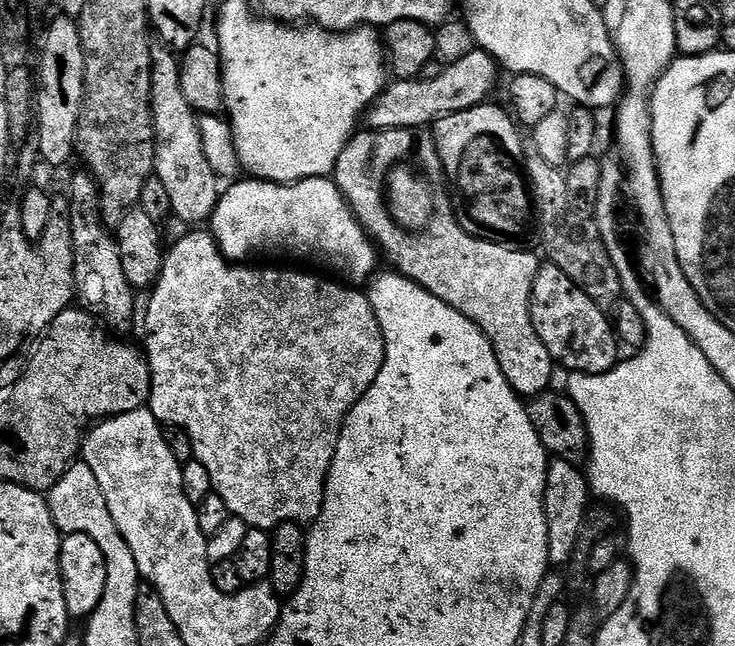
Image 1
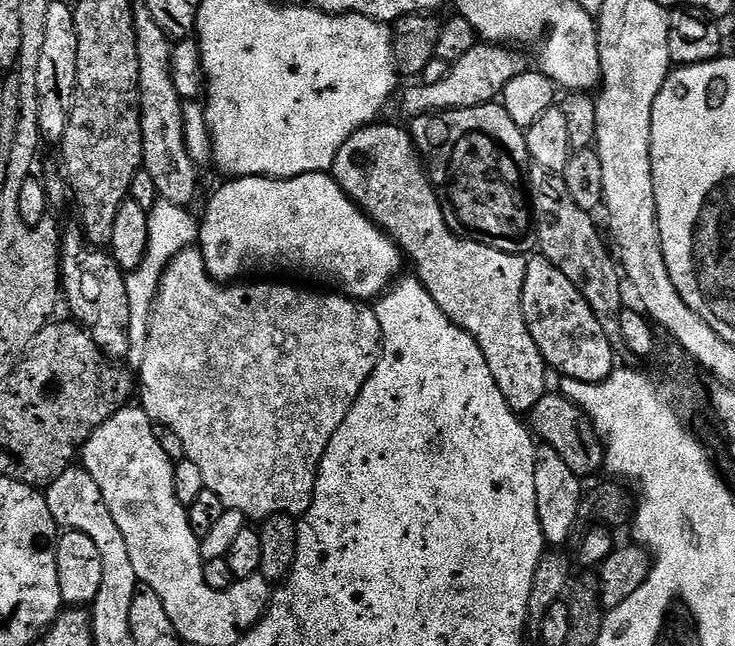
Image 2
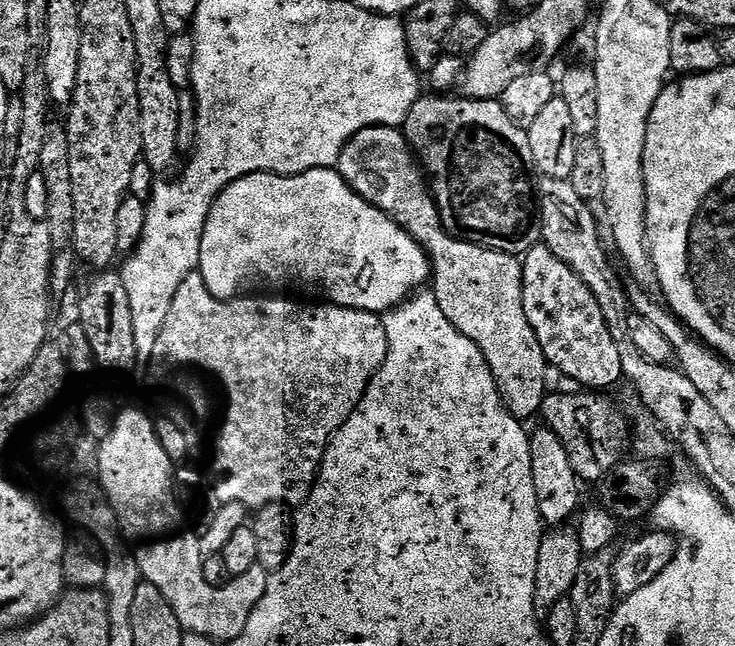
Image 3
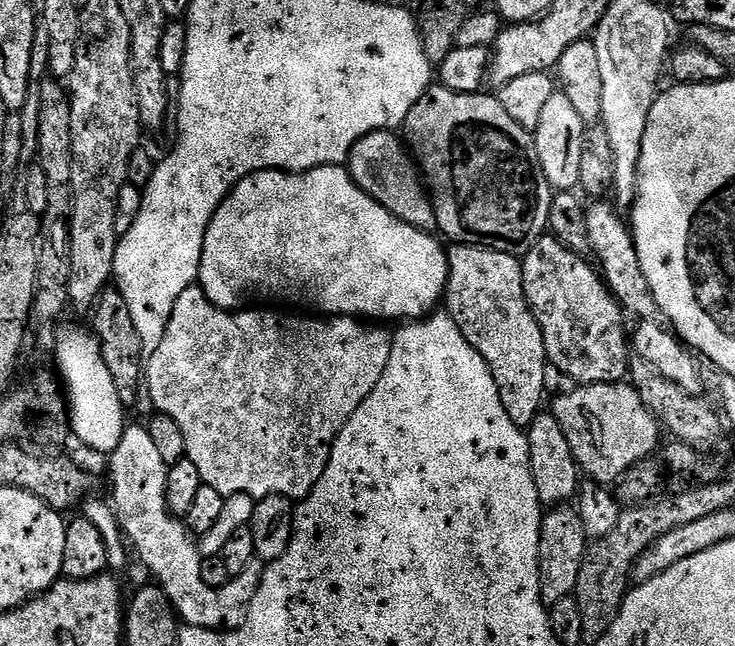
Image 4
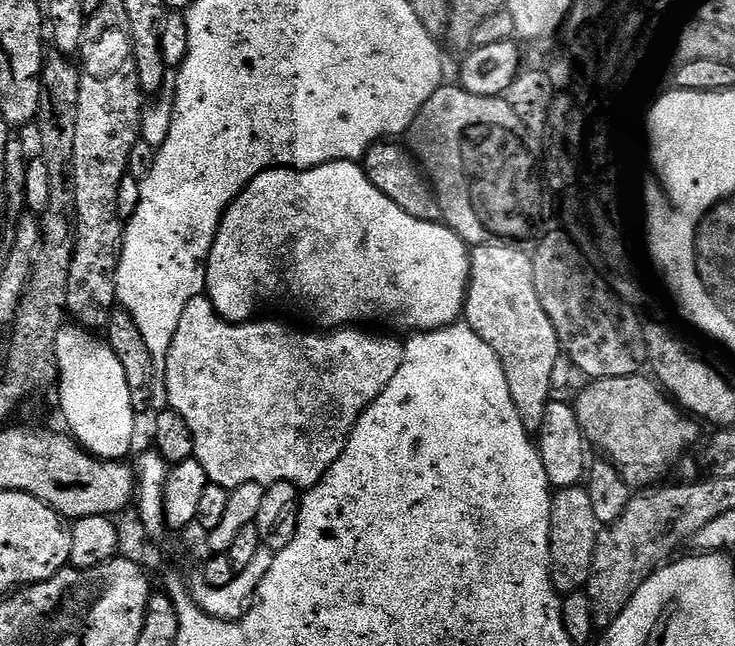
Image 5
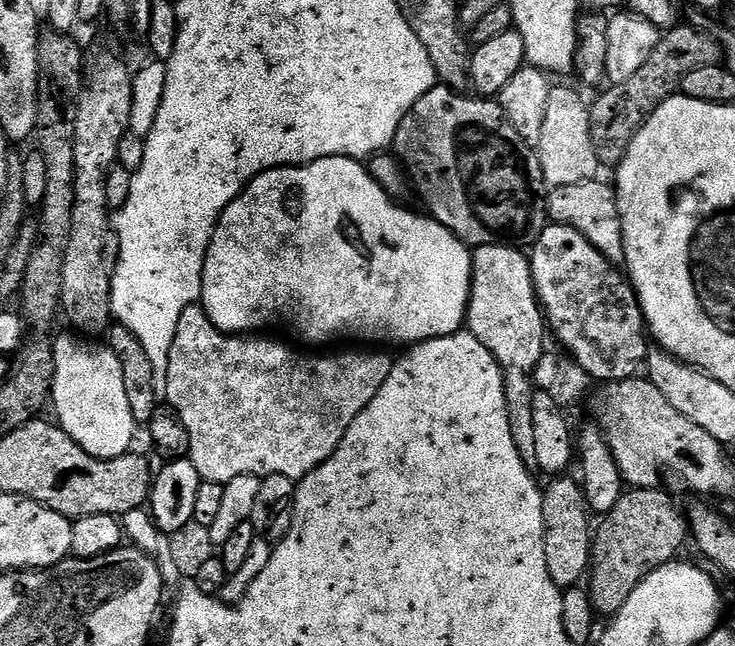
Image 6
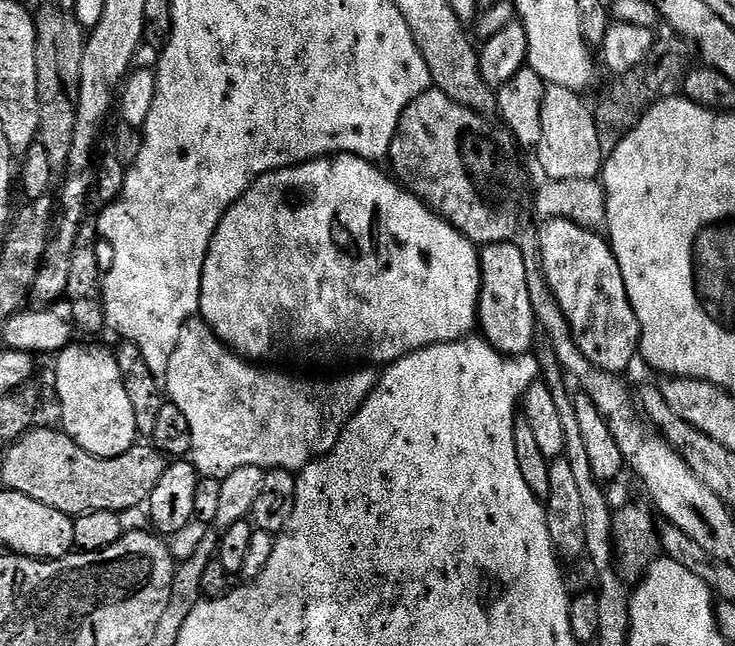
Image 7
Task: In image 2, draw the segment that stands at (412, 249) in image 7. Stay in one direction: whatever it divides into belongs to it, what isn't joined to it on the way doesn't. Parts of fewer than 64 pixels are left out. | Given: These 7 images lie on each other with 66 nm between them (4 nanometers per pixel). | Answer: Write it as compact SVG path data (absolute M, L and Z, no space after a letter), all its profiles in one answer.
M311 172L310 174L302 174L295 176L289 180L281 180L271 176L242 176L232 178L227 181L212 197L208 200L208 209L204 212L204 220L199 221L200 238L198 241L198 250L204 256L208 273L215 278L217 282L236 282L241 279L243 272L248 272L251 268L281 268L284 272L309 272L312 276L317 276L320 280L336 279L340 283L339 291L345 296L351 296L354 300L361 302L372 302L384 295L388 291L390 285L401 275L400 258L402 259L402 251L399 245L394 241L388 232L384 231L368 216L367 213L359 207L340 188L338 181L333 179L328 172Z

